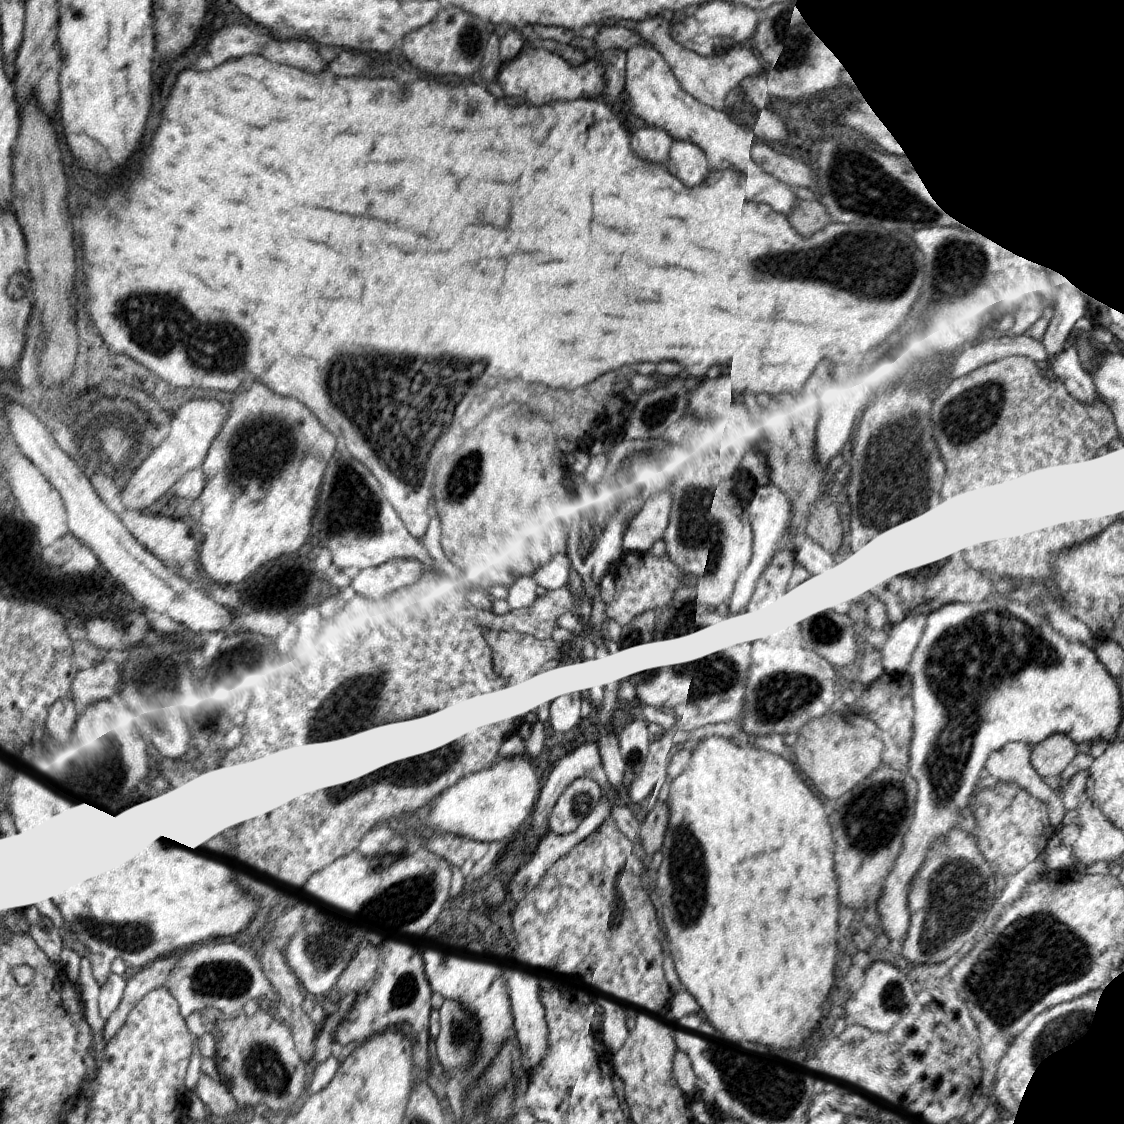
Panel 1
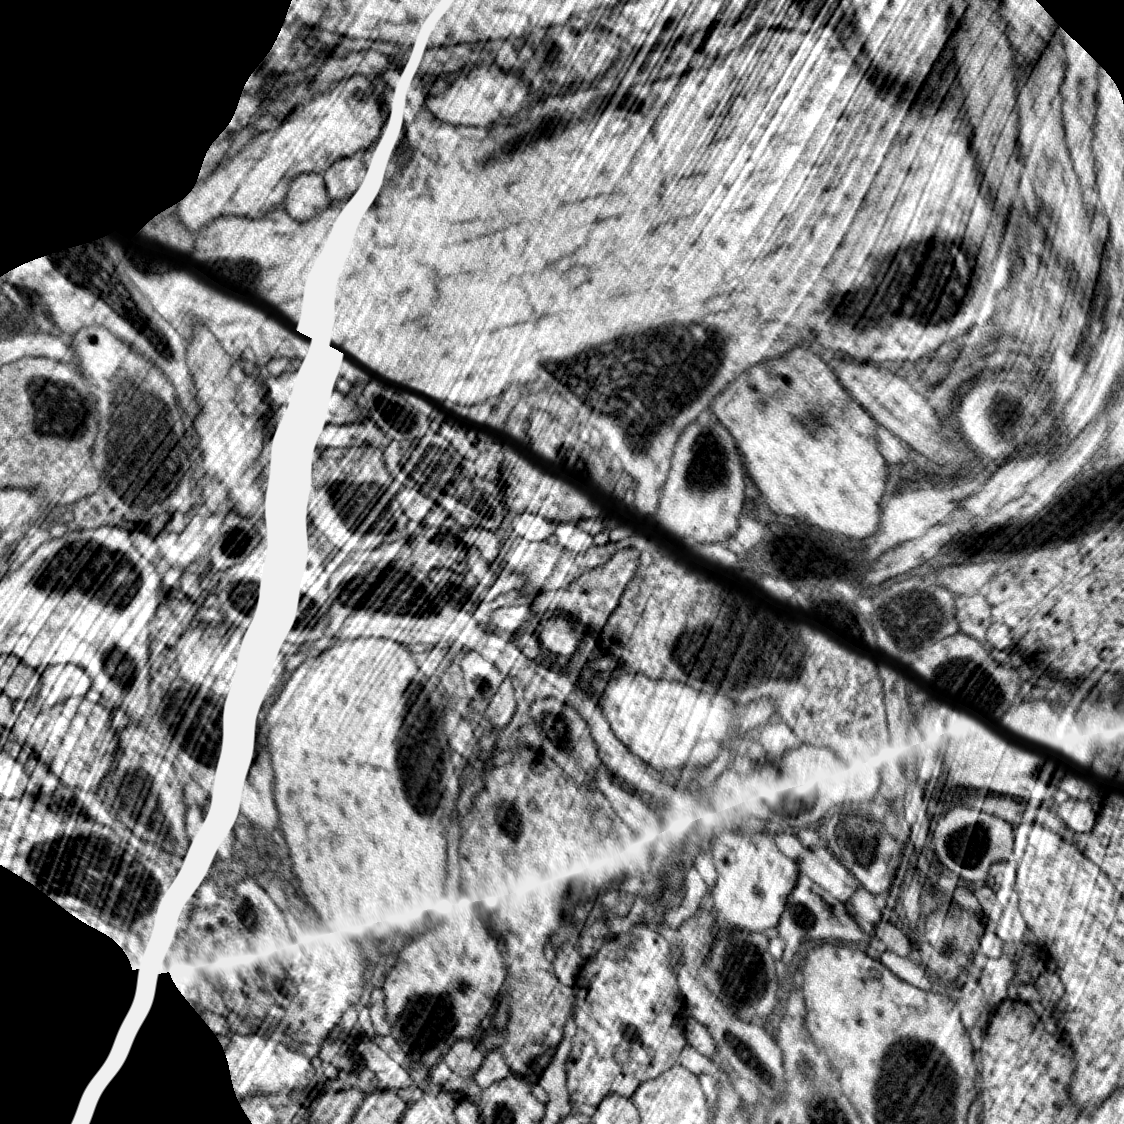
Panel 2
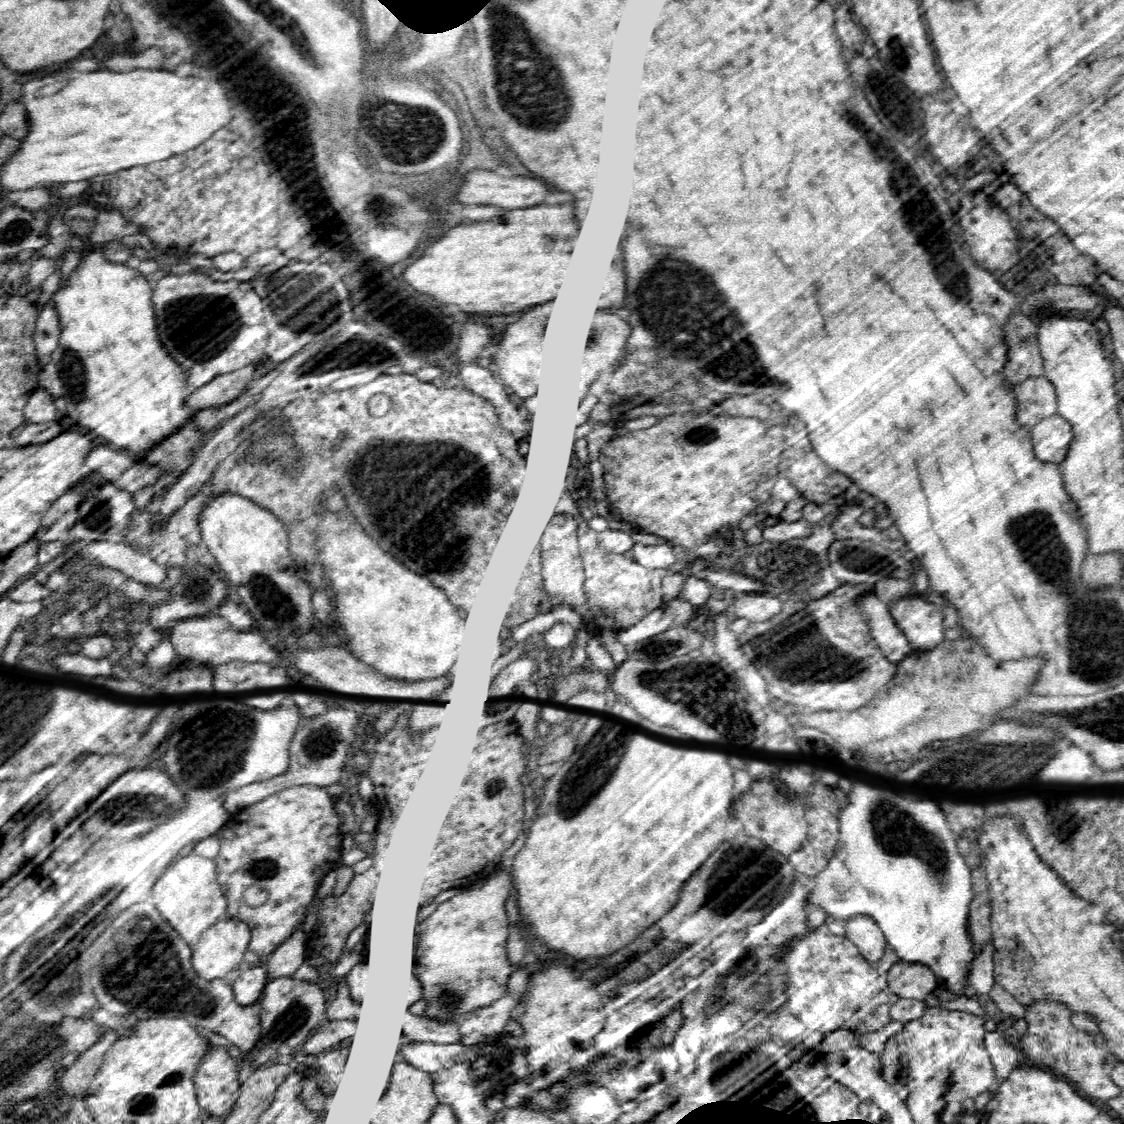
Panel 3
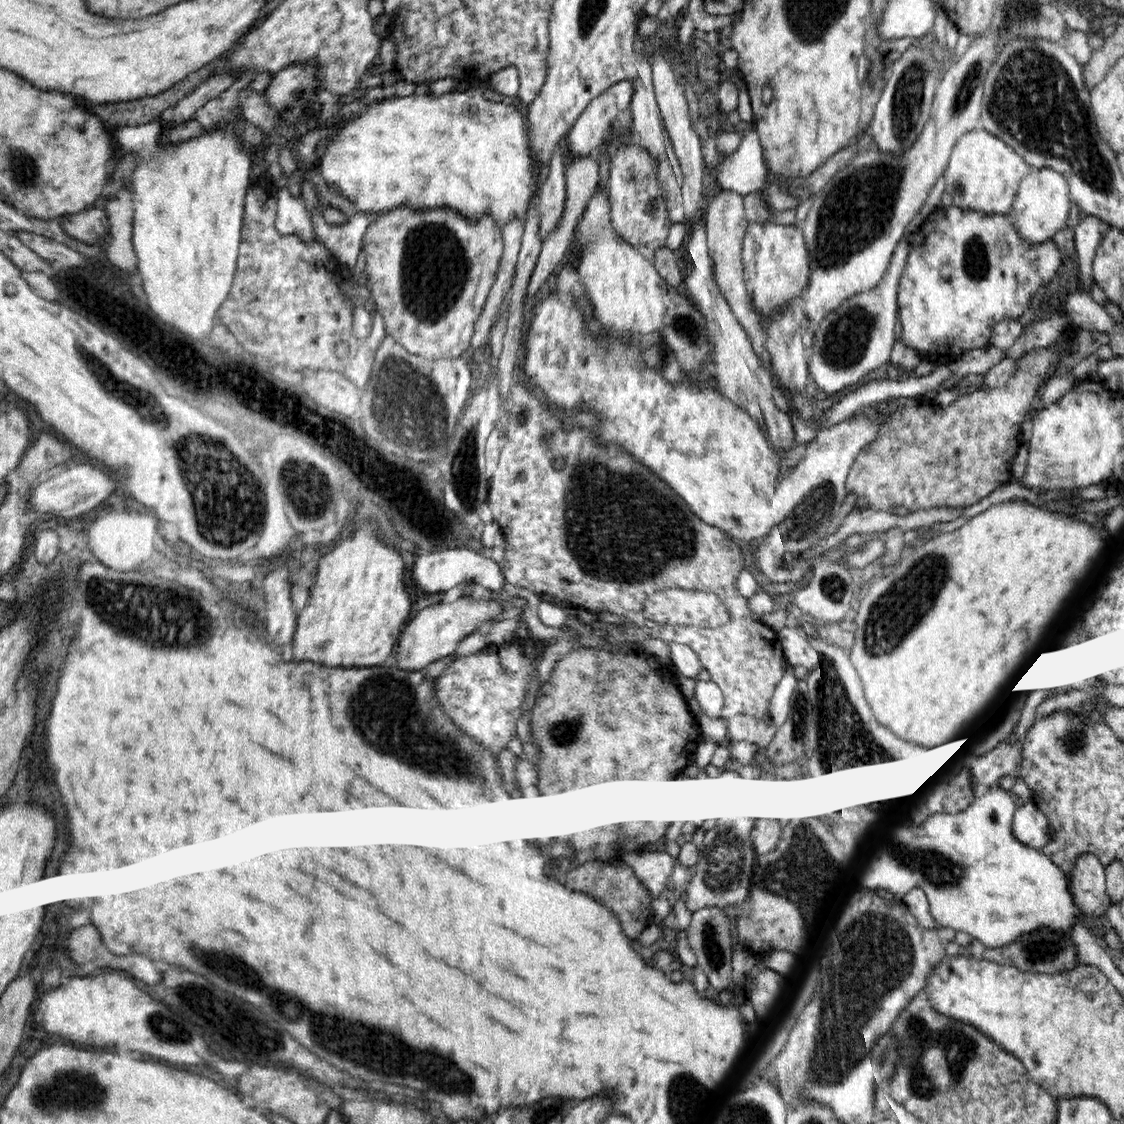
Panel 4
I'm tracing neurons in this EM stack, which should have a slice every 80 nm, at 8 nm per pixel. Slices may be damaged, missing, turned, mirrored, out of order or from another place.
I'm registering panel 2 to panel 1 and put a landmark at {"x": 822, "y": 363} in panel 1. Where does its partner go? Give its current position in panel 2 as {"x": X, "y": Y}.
{"x": 210, "y": 340}

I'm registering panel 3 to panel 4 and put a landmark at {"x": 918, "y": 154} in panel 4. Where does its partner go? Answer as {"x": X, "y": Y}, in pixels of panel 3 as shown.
{"x": 169, "y": 819}

